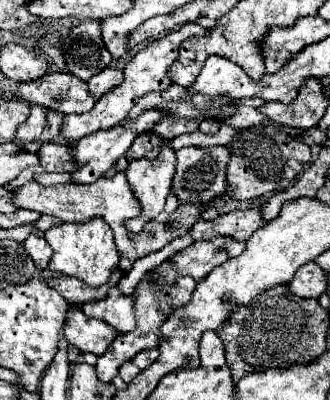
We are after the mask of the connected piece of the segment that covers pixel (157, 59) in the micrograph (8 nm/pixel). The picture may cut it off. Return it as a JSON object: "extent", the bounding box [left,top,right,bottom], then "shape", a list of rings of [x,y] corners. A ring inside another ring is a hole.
{"extent":[61,23,207,143],"shape":[[[189,23],[189,25],[183,25],[179,31],[173,31],[173,33],[165,35],[163,39],[153,41],[153,45],[147,45],[145,49],[141,49],[141,51],[125,65],[125,69],[123,69],[125,79],[123,79],[123,83],[121,83],[117,89],[105,93],[105,97],[101,97],[101,99],[95,103],[95,107],[93,107],[91,111],[87,111],[87,113],[65,115],[63,127],[61,127],[61,135],[63,135],[65,143],[79,141],[79,139],[85,137],[85,135],[91,135],[91,133],[95,133],[95,131],[109,129],[109,127],[117,125],[119,121],[123,121],[123,119],[127,117],[127,113],[131,111],[131,107],[133,107],[145,93],[167,89],[167,87],[171,85],[167,71],[169,71],[169,67],[175,63],[175,59],[177,59],[177,55],[179,55],[179,45],[181,45],[185,39],[189,39],[189,37],[203,37],[203,35],[207,35],[207,29],[201,29],[199,25]]]}

